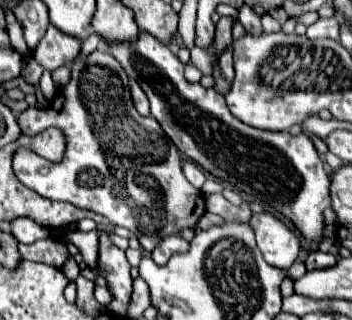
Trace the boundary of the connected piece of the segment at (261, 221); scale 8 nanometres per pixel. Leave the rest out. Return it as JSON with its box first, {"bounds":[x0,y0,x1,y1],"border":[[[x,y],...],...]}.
{"bounds":[249,214,299,270],"border":[[[253,214],[249,220],[257,236],[257,246],[263,252],[265,262],[275,268],[289,270],[299,254],[299,238],[273,214]]]}

